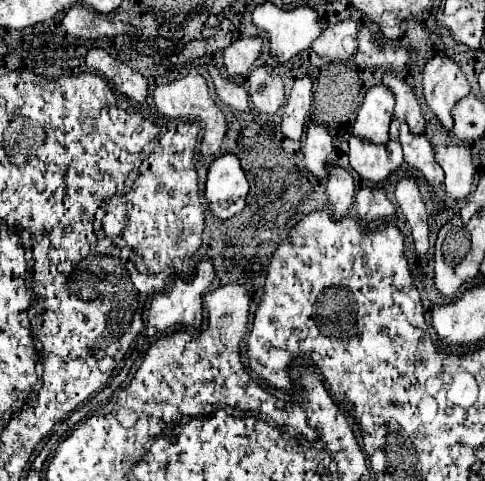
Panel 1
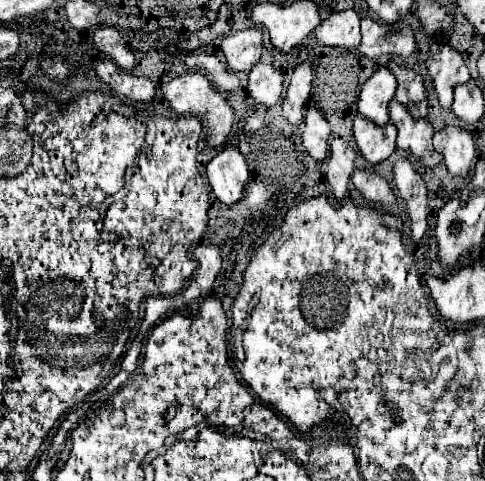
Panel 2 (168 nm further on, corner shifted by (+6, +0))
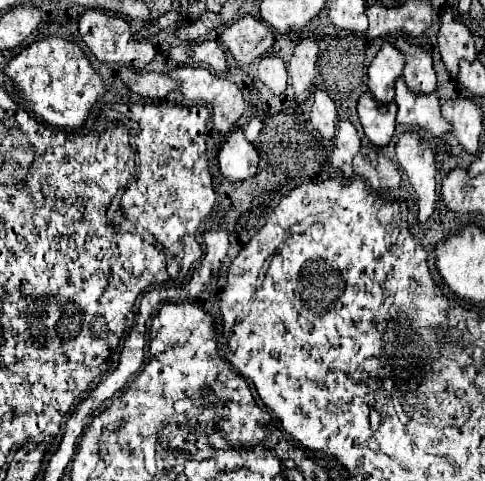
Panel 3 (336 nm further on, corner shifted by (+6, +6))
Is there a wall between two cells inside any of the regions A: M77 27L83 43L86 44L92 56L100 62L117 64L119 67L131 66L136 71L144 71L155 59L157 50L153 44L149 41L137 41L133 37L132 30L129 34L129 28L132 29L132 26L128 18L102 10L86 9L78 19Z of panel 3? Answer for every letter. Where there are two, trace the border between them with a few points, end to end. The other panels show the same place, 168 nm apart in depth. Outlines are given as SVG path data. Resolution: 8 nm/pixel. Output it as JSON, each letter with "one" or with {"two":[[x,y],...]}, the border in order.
{"A":"one"}

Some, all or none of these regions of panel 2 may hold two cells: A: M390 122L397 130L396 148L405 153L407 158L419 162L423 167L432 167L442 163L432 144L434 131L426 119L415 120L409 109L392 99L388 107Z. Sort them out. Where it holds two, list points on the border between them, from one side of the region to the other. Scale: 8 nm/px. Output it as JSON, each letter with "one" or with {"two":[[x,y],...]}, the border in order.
{"A":"one"}

